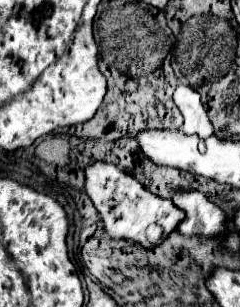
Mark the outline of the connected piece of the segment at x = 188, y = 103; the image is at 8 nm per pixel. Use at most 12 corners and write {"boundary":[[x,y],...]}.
{"boundary":[[178,85],[174,103],[186,135],[208,137],[214,127],[200,95]]}

